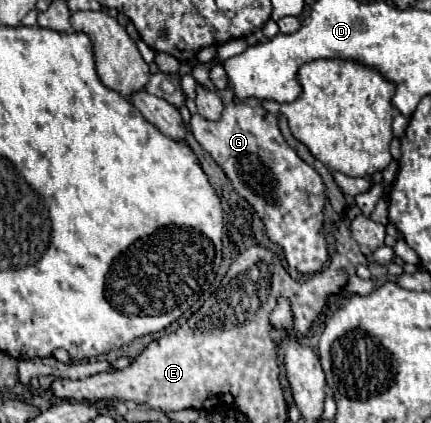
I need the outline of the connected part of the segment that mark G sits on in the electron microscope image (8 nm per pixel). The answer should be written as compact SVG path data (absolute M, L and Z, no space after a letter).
M243 102L229 104L219 122L209 122L203 116L193 114L191 132L231 180L235 192L253 206L265 224L269 240L283 248L287 264L299 274L319 272L329 260L329 246L323 236L325 184L285 142L277 116L263 106L251 108Z

